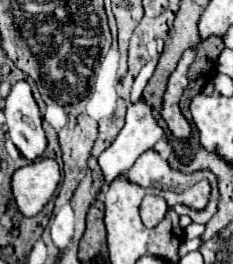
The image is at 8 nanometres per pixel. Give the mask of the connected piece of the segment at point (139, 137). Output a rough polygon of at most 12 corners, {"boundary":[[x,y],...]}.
{"boundary":[[140,97],[100,155],[106,183],[124,175],[164,129]]}

